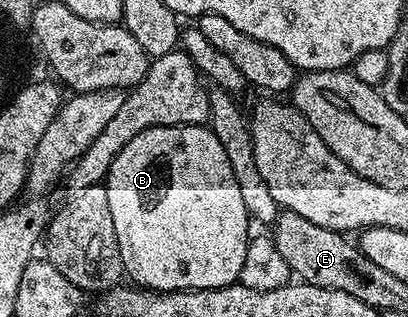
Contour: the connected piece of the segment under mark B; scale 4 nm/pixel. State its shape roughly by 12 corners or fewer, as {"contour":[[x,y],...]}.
{"contour":[[205,125],[151,127],[103,182],[124,276],[238,284],[251,218]]}

